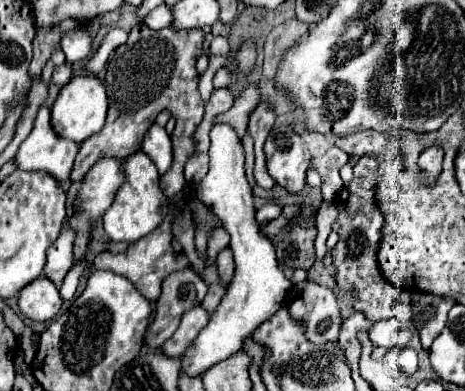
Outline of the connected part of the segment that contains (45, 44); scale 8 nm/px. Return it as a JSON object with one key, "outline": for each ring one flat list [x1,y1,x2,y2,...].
{"outline":[[64,19,62,23,56,23,54,27,38,27,38,33,34,37,34,59,30,63,30,75,36,77,44,63,50,59,52,51,54,51,54,45,60,43,60,35,66,31,66,29,76,29,76,21,72,19]]}

